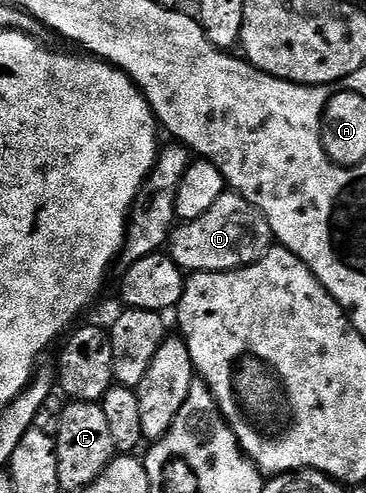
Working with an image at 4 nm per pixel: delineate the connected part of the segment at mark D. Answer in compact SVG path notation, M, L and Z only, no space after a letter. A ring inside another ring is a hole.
M228 190L220 198L216 198L212 210L208 214L200 214L200 218L179 223L170 234L168 255L178 264L183 273L195 272L233 272L235 268L247 268L249 264L260 262L275 247L272 226L268 226L268 218L252 202L248 202L237 192Z

